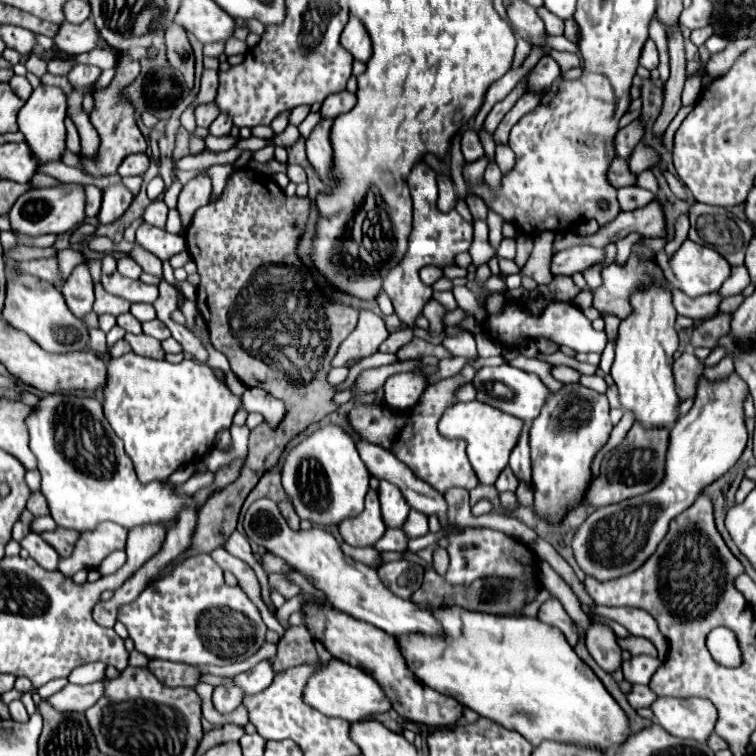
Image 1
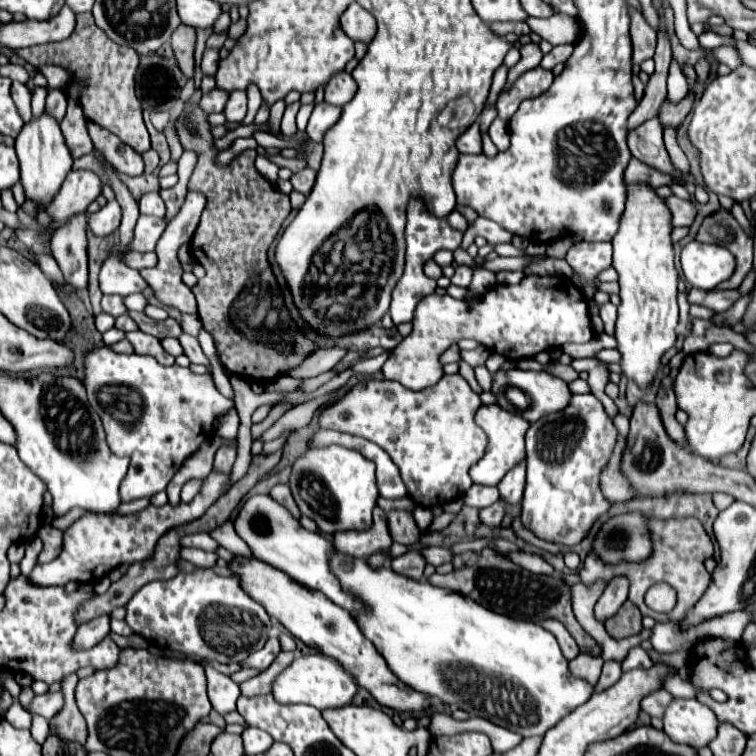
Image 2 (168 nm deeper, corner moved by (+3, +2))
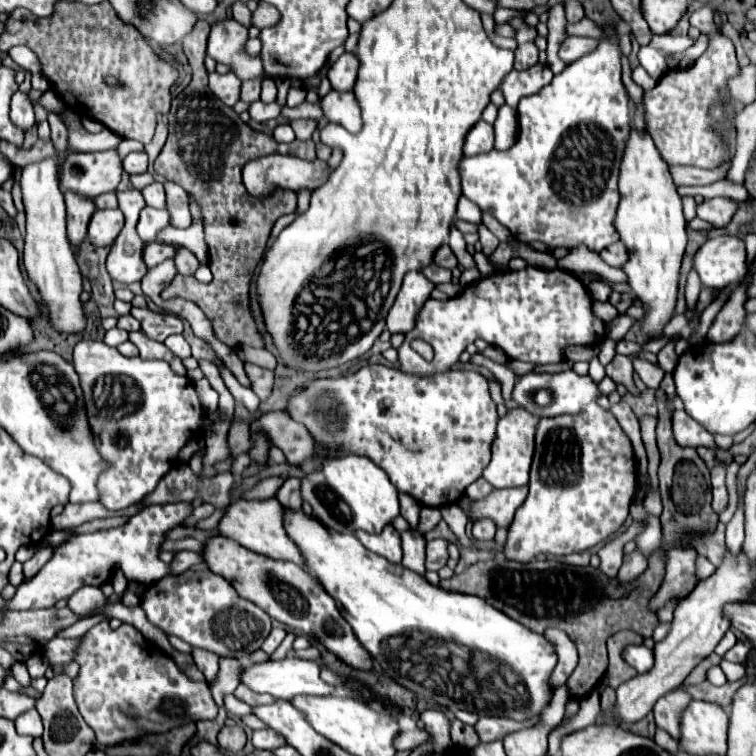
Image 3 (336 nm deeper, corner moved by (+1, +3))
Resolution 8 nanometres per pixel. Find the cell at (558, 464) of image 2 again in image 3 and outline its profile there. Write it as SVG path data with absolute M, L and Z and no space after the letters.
M597 402L579 414L541 418L527 500L509 526L505 556L533 560L537 554L583 552L611 536L627 518L635 494L635 456L615 416Z

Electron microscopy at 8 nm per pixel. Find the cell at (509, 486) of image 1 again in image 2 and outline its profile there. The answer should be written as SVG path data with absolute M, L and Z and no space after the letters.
M497 501L497 503L493 503L491 507L487 507L485 511L479 511L479 519L481 519L481 523L485 523L485 525L489 525L489 527L499 527L501 525L501 519L503 519L503 515L505 515L505 501Z

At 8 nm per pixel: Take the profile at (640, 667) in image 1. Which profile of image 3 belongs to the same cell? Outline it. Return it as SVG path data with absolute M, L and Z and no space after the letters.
M643 644L641 646L631 646L631 648L625 648L623 650L623 658L639 672L647 672L653 668L653 650L645 648Z

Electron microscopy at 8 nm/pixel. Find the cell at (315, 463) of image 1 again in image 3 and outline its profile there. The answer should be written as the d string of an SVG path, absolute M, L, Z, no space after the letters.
M345 454L323 460L321 468L301 478L301 498L313 508L313 516L337 532L381 532L399 514L397 488L387 474L367 456Z

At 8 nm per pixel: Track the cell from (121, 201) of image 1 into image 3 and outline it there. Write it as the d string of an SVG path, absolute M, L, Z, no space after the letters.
M97 210L89 222L89 242L93 246L111 246L115 236L123 228L123 212L115 210Z

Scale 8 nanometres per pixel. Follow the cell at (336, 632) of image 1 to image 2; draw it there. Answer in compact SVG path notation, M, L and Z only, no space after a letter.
M233 557L229 561L229 569L233 575L239 577L239 583L241 587L245 587L245 593L265 607L269 617L275 617L293 637L301 639L305 645L321 651L323 655L333 657L381 705L397 709L397 711L419 711L419 709L429 707L429 701L423 693L417 693L411 687L403 685L391 673L389 665L377 653L373 643L363 637L363 633L359 631L349 611L329 601L321 591L305 589L301 583L293 581L287 573L273 569L271 565L265 565L263 561L257 561L255 557Z

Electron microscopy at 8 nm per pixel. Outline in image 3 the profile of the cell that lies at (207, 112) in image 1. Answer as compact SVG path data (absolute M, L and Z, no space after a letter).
M229 72L225 76L221 74L209 74L209 90L213 96L217 96L223 104L227 106L233 106L237 100L239 100L239 86L241 86L241 80Z

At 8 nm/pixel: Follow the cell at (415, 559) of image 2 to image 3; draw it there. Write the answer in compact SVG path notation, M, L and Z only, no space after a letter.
M431 540L427 542L427 556L425 568L427 570L441 570L447 562L447 542L445 540Z

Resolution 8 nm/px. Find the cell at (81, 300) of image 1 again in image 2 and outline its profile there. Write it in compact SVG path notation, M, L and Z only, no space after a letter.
M87 213L71 217L53 231L51 253L73 289L87 287Z

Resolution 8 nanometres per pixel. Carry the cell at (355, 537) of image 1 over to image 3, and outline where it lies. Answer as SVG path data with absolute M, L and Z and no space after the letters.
M387 524L379 534L369 534L363 530L357 530L355 536L365 548L371 548L371 552L379 552L379 556L391 560L391 562L401 562L401 540L399 532Z

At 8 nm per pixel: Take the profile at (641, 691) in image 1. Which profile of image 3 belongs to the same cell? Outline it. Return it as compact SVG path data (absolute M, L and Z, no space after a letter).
M673 690L667 696L659 698L657 704L653 706L657 726L667 730L675 738L675 732L679 732L679 710L683 710L689 702L691 696L683 690Z

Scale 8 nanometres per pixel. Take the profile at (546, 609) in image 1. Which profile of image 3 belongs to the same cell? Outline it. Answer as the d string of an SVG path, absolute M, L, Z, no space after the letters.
M547 628L545 638L551 640L555 644L555 648L557 648L559 662L557 662L555 672L551 676L551 684L553 684L553 688L559 688L563 682L567 682L567 678L571 676L571 672L577 666L577 648L575 648L573 640L565 632L561 632L557 628Z

